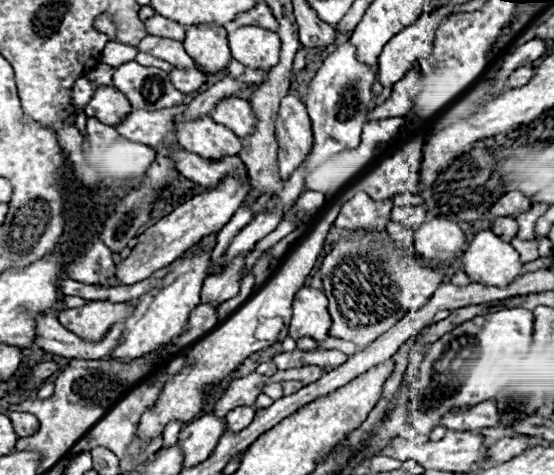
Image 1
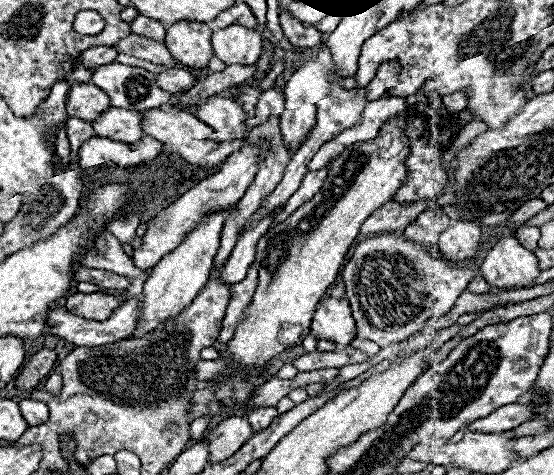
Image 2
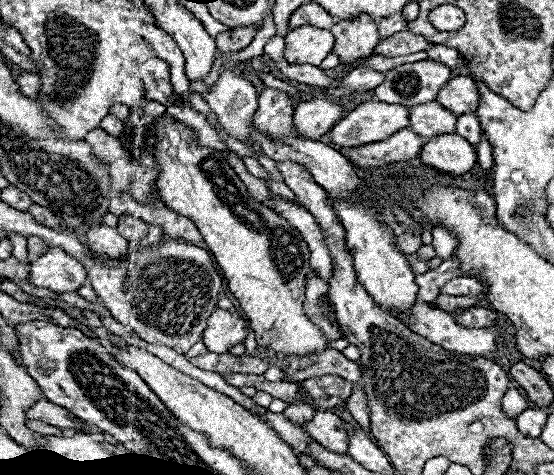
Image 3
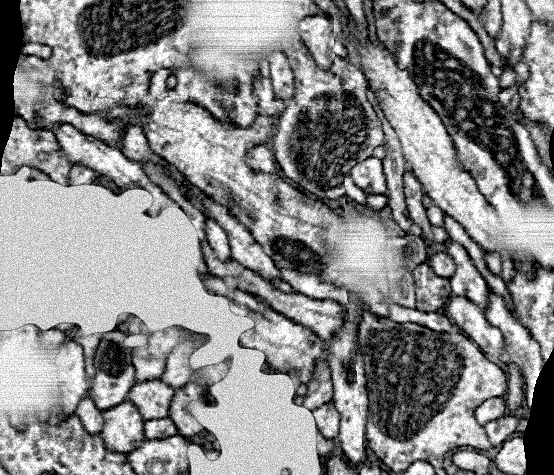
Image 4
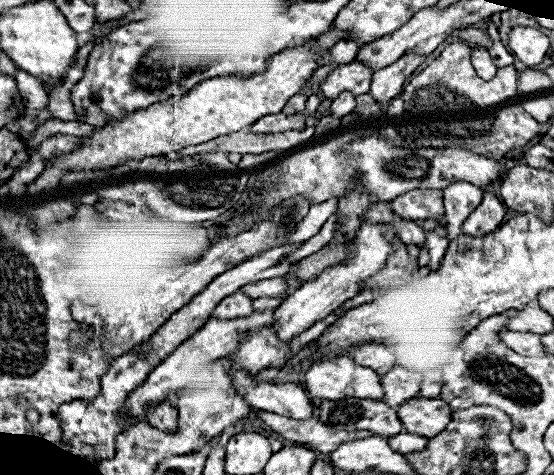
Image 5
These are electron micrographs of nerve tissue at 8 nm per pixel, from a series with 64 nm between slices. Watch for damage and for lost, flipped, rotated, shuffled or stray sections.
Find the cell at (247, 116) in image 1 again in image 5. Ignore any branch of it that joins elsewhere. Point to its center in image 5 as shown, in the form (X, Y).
(260, 348)

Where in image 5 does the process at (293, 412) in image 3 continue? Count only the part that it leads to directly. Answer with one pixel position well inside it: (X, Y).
(342, 104)

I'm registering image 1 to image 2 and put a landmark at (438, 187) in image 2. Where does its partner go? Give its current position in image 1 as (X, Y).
(412, 177)

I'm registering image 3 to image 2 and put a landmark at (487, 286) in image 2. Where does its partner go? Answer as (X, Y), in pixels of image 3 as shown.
(77, 293)

